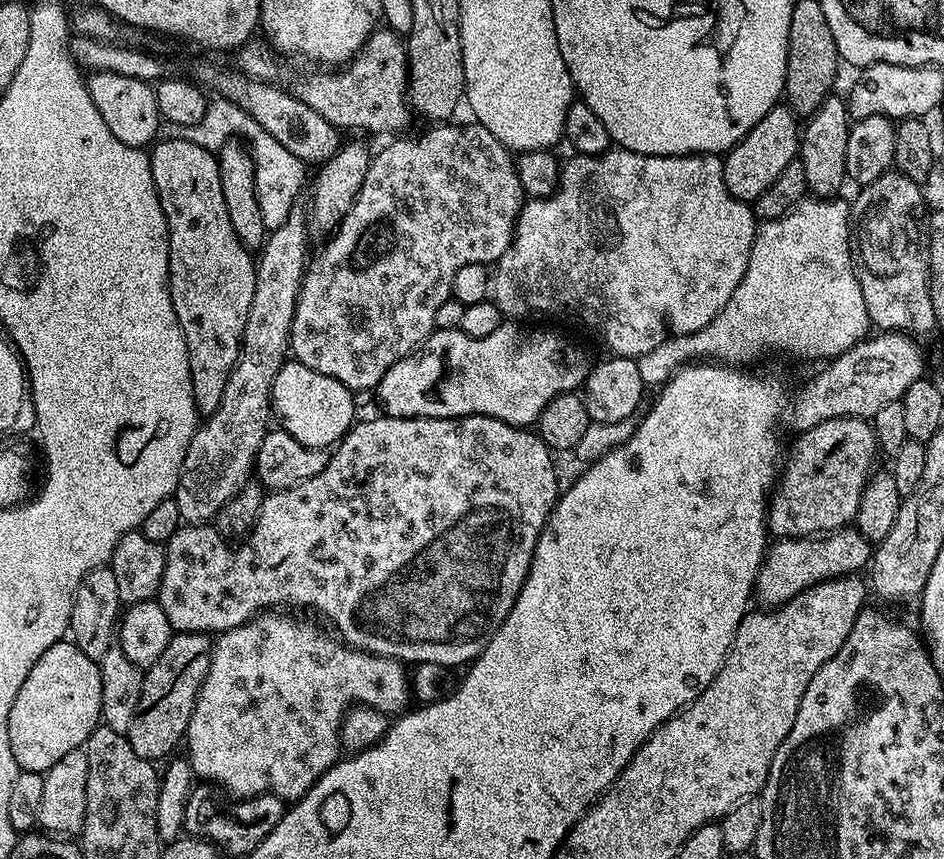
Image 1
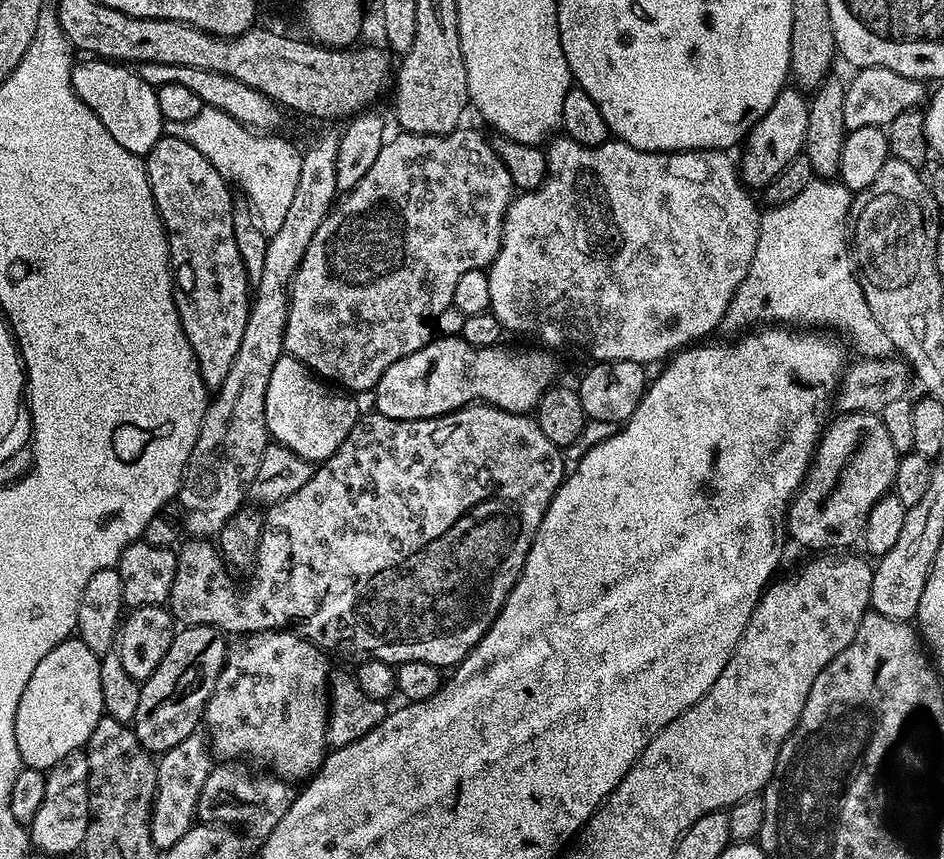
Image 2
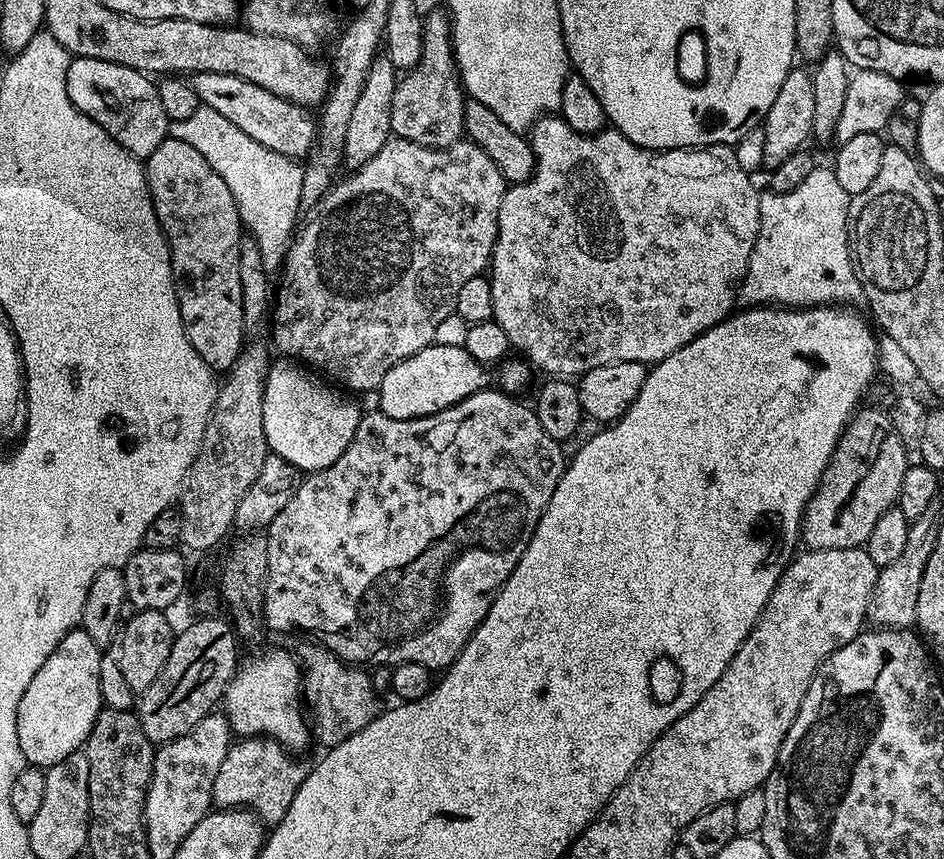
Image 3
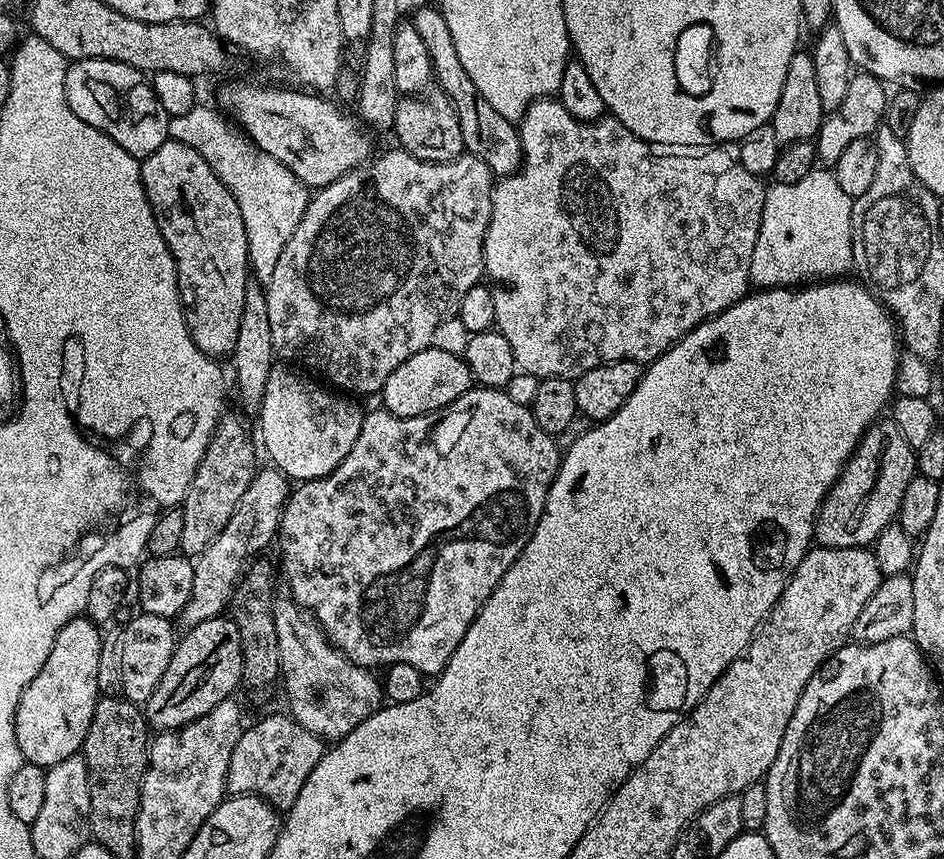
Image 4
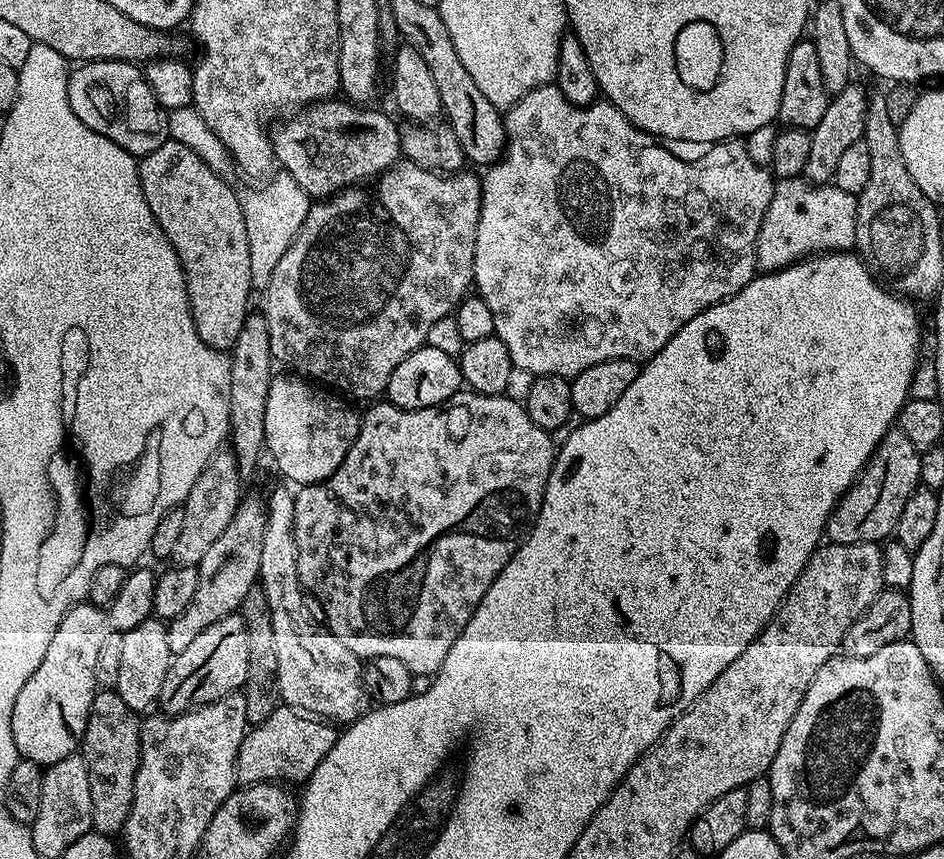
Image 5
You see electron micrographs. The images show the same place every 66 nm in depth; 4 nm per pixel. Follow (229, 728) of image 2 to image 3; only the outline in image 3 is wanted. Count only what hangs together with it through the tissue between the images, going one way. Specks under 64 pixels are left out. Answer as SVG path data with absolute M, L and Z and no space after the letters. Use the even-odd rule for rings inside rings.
M272 648L239 661L232 681L226 686L222 715L228 719L237 737L270 736L293 754L300 754L310 744L310 724L302 703L302 669L300 661L284 648Z

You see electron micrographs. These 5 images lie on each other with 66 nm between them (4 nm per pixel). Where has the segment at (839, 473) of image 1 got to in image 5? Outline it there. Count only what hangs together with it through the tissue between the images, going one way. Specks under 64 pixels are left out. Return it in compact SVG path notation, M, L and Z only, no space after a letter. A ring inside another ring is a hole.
M894 426L882 438L850 491L837 502L828 519L827 539L834 544L880 544L887 541L895 533L898 518L902 518L902 509L910 494L914 494L918 487L921 487L920 451L906 434L902 434L900 427Z

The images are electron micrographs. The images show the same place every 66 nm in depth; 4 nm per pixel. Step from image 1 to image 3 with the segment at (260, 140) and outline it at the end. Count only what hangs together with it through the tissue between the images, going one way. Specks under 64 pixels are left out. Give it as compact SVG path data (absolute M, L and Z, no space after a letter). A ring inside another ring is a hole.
M204 105L189 118L171 121L169 137L194 147L226 183L239 207L241 225L258 242L264 268L269 274L275 273L283 265L294 234L294 222L302 208L303 165L293 157L262 146L234 122Z

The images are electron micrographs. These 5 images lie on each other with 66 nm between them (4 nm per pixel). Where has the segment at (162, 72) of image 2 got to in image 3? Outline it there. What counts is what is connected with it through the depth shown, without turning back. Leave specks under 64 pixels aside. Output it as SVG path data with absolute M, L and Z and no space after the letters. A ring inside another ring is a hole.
M194 72L191 73L190 83L201 105L216 110L250 138L278 154L304 158L316 141L317 121L309 109L286 98L278 98L278 94L270 94L270 90L254 86L254 82L246 82L246 78L217 72Z

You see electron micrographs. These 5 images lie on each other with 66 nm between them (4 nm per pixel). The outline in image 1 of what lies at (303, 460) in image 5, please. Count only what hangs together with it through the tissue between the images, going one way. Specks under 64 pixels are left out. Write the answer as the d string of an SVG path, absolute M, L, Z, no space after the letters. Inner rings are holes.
M286 360L271 388L273 413L284 431L311 448L328 448L343 439L355 423L355 393L329 375L310 370L304 363Z

